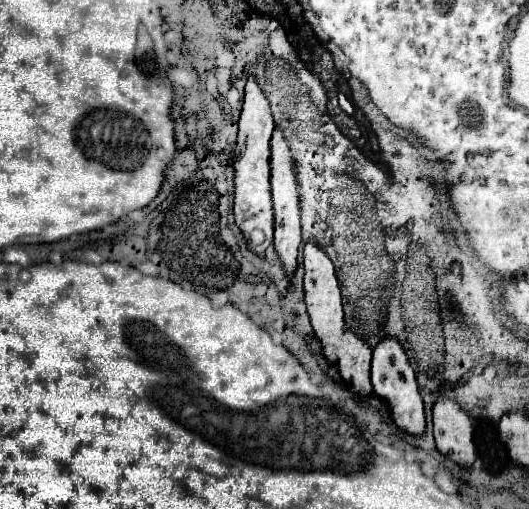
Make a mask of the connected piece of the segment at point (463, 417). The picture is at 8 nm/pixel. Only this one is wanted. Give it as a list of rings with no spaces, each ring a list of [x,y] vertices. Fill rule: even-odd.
[[[441,397],[433,407],[433,433],[437,449],[461,467],[471,467],[477,459],[473,445],[473,425],[459,403]]]

